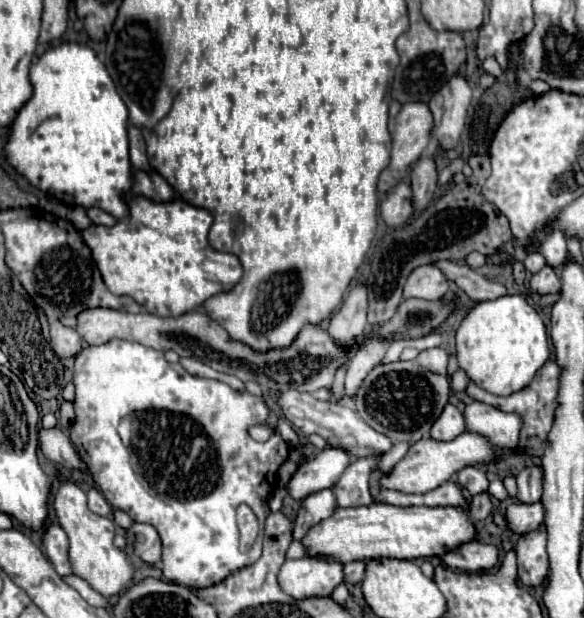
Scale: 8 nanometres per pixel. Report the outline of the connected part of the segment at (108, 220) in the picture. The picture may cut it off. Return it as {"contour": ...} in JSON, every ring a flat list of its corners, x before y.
{"contour":[[98,207,88,209,88,217,92,219,94,225,108,225,108,227,112,227,112,225,118,221,118,219,114,219,110,213,106,213,106,211,98,209]]}

